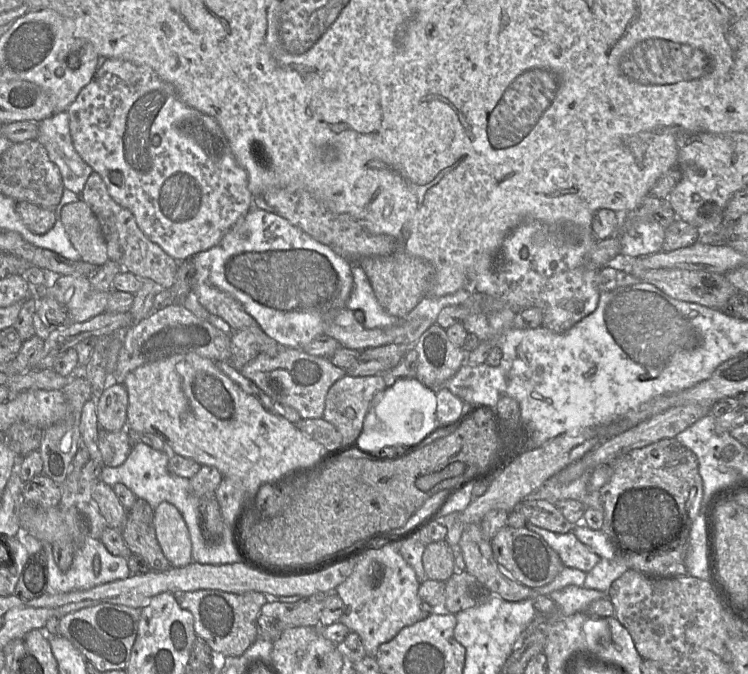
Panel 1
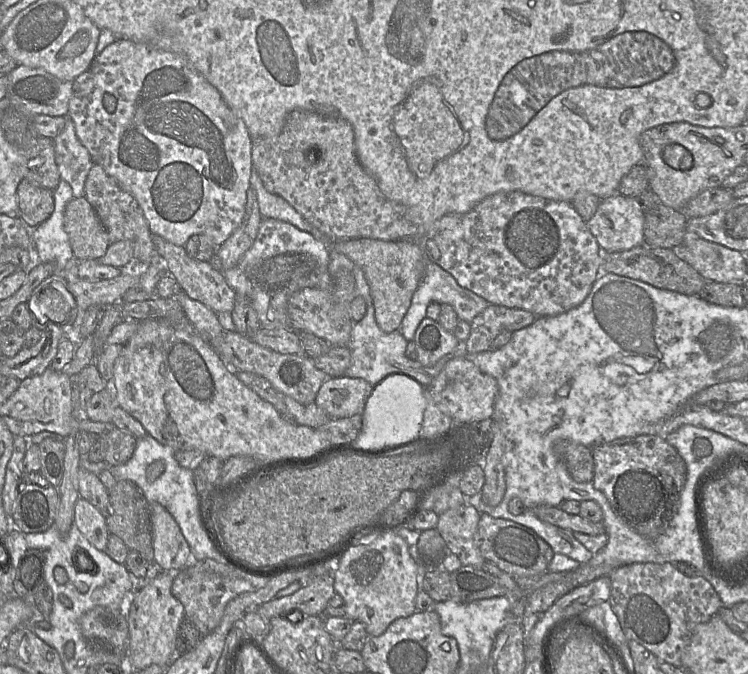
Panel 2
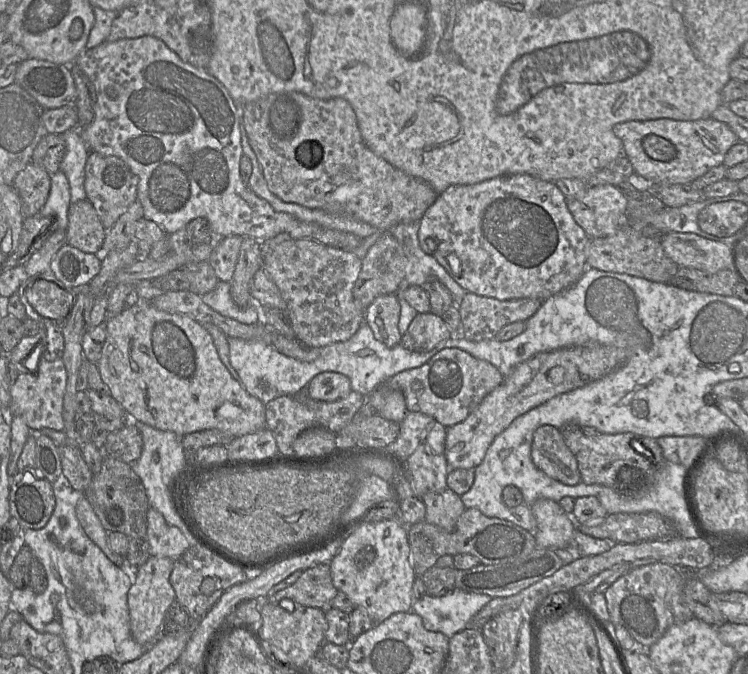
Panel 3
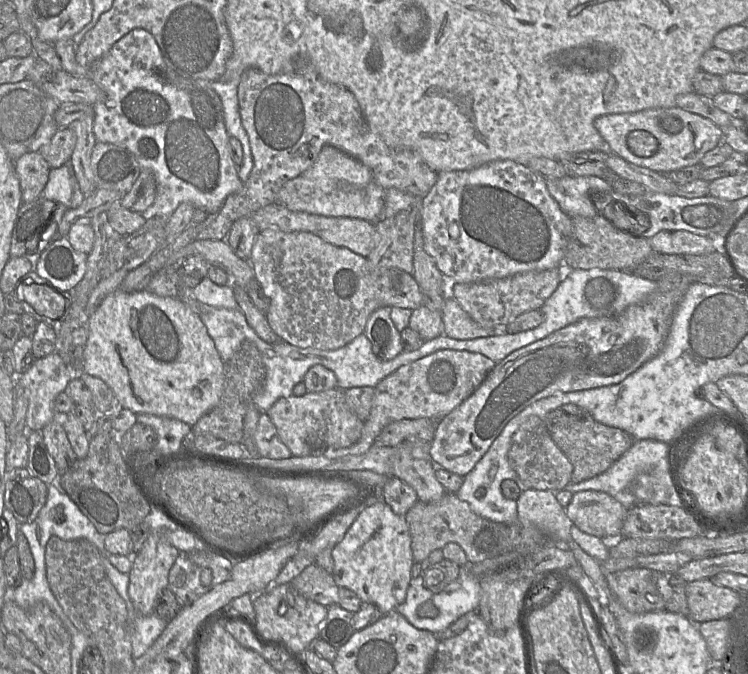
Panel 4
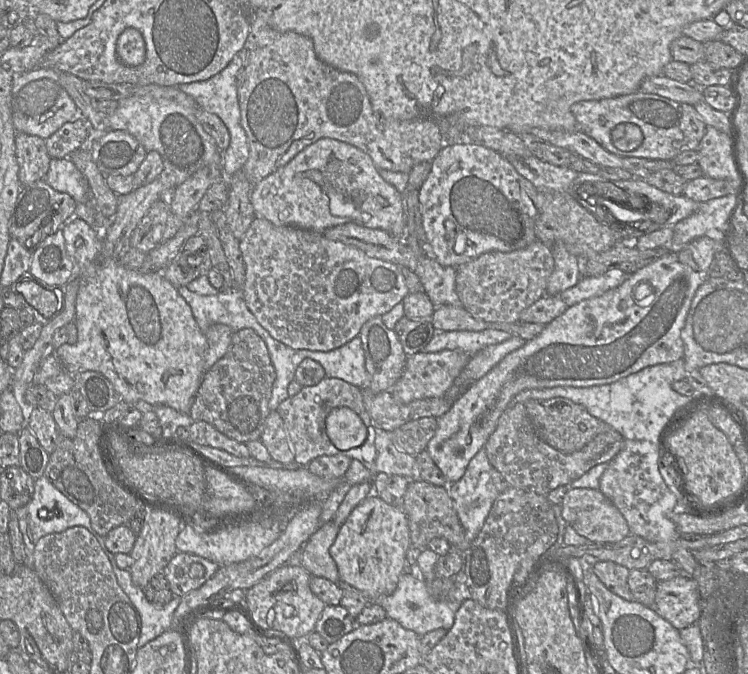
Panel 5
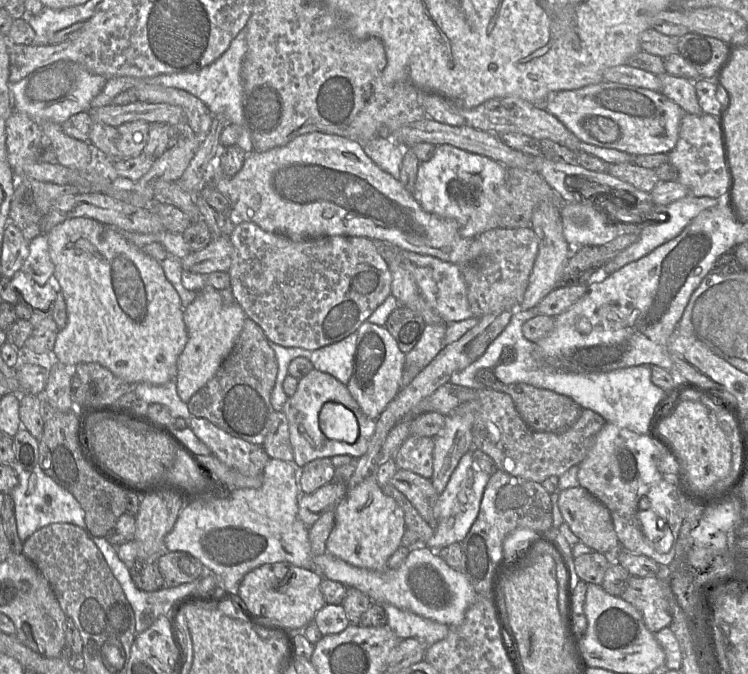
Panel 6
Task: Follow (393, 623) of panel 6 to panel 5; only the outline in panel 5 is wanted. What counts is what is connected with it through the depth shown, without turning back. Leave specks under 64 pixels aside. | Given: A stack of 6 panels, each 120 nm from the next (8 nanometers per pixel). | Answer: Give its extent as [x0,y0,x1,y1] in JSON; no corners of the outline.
[374,566,471,637]

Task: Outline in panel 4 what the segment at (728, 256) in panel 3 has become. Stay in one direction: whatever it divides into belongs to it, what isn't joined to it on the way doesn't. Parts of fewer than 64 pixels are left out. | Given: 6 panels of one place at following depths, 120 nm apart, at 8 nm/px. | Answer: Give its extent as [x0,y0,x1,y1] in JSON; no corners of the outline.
[648,230,716,255]

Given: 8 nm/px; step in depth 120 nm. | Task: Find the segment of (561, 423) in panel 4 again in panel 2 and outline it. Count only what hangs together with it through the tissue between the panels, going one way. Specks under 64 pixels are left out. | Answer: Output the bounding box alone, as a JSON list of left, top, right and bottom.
[592,434,687,538]

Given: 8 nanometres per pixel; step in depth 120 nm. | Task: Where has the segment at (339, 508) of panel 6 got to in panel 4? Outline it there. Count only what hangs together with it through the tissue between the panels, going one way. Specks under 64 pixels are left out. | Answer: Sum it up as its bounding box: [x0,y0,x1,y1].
[332,499,414,615]

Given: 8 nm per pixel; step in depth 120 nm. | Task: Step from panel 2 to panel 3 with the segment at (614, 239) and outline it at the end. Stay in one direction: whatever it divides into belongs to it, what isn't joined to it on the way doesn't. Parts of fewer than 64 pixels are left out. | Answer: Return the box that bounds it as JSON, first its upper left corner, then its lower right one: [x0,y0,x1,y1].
[566,184,628,239]

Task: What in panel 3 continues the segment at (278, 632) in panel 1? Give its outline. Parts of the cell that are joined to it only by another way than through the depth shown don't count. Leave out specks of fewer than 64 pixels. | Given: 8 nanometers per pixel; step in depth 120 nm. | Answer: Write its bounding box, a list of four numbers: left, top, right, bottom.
[266,564,337,609]

